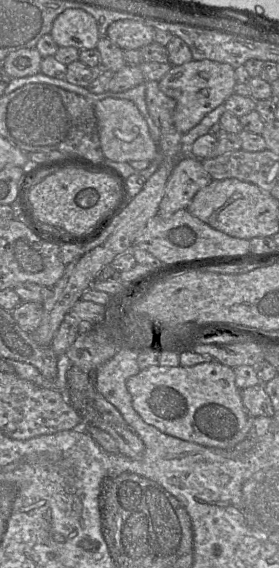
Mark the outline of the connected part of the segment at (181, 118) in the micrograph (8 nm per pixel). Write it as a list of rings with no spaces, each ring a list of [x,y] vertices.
[[[191,60],[188,63],[172,66],[159,81],[160,89],[176,101],[174,125],[181,134],[187,133],[201,120],[234,93],[236,86],[235,69],[226,63],[212,60]]]

